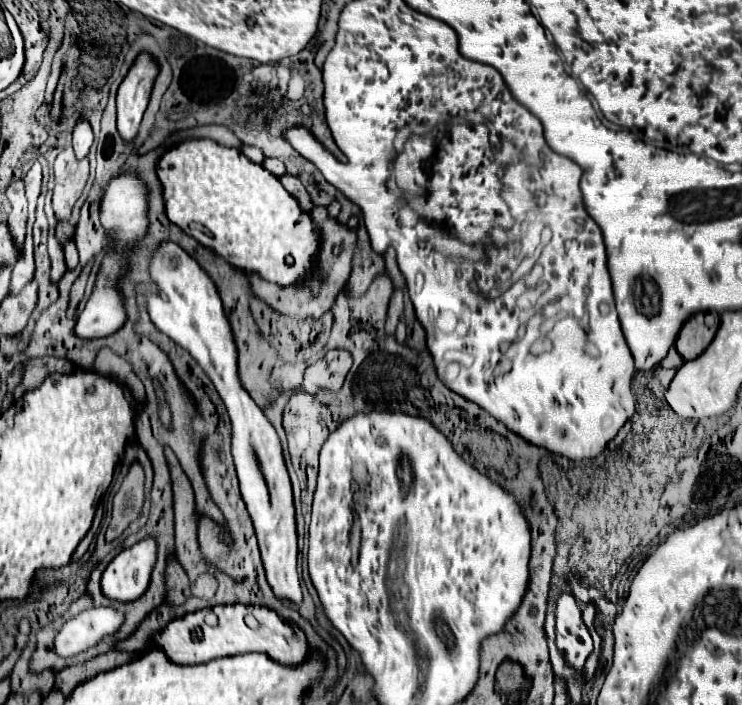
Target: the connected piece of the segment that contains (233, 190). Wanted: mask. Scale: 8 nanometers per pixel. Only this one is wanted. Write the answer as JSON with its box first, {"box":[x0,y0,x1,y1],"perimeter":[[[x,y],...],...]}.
{"box":[158,140,318,286],"perimeter":[[[186,140],[182,144],[176,144],[168,150],[168,154],[164,154],[158,162],[158,176],[164,184],[164,200],[166,200],[166,214],[170,218],[170,222],[174,222],[176,226],[180,226],[186,234],[190,234],[192,238],[196,238],[198,242],[202,242],[204,246],[208,246],[210,250],[214,250],[218,256],[226,258],[234,268],[246,272],[246,274],[258,274],[260,278],[268,280],[268,282],[274,282],[278,286],[292,286],[292,284],[298,284],[298,282],[308,282],[312,276],[314,276],[314,258],[318,258],[318,230],[314,230],[314,222],[310,222],[310,214],[304,212],[298,204],[298,200],[284,190],[284,186],[280,184],[280,180],[264,170],[260,164],[254,164],[250,162],[238,148],[226,148],[226,146],[220,146],[212,140]]]}

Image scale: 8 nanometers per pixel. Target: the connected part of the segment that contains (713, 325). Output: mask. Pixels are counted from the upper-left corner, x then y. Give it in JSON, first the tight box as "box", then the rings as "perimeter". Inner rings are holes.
{"box":[676,312,720,360],"perimeter":[[[698,312],[694,316],[690,316],[680,334],[678,334],[678,340],[676,340],[676,350],[678,354],[684,358],[684,360],[692,360],[696,356],[700,356],[706,346],[712,342],[716,330],[718,330],[718,324],[720,324],[720,316],[716,312]],[[708,322],[710,322],[710,328],[708,328]]]}

